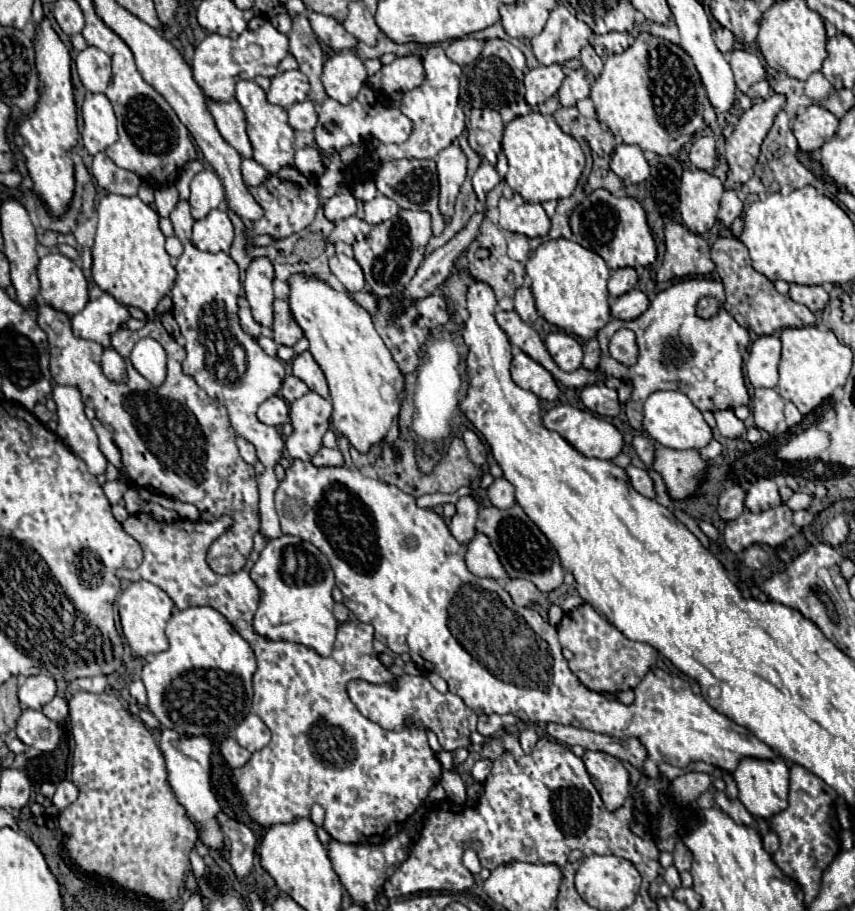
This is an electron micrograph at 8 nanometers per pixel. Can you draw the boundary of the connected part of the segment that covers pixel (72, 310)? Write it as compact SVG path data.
M59 252L43 256L37 264L37 276L41 282L41 298L47 306L73 316L89 302L87 280L81 268L67 256Z

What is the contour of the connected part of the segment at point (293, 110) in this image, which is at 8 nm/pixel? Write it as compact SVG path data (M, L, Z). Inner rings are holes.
M305 100L305 102L297 102L293 104L289 110L289 122L295 130L307 130L311 132L315 128L317 122L317 112L315 112L315 104Z

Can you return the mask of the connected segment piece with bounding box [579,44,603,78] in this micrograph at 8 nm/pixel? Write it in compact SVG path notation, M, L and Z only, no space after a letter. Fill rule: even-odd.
M591 44L583 46L583 50L581 50L581 58L579 58L579 60L583 62L585 70L589 70L595 78L601 74L601 70L603 70L603 60L595 54L595 50L593 50Z

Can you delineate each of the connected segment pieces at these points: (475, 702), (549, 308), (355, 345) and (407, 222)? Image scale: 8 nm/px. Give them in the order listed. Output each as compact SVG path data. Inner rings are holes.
M293 460L291 468L287 470L287 476L285 480L279 484L277 492L275 492L275 504L277 504L277 514L279 514L279 520L281 520L281 530L285 534L295 534L311 544L315 544L329 560L333 572L335 572L335 578L337 578L337 588L343 592L345 600L343 604L361 620L361 622L367 622L375 628L375 638L389 646L389 650L393 650L395 654L403 654L403 652L409 652L411 654L411 660L421 668L421 670L429 670L429 672L437 672L441 678L445 678L445 682L449 684L449 690L459 694L467 706L471 710L475 710L479 716L481 714L513 714L517 716L521 722L525 724L535 724L537 722L555 722L555 724L565 724L565 726L575 726L575 728L585 728L585 730L591 730L591 732L597 732L597 734L605 734L605 736L611 736L611 738L637 738L645 750L647 750L647 758L643 762L643 772L651 778L661 778L659 771L659 764L665 762L665 764L671 764L671 766L679 766L679 768L685 768L697 760L703 760L707 764L713 764L717 768L723 768L727 772L733 772L737 762L745 756L751 756L751 758L773 758L775 752L765 744L761 742L759 738L755 738L755 734L751 734L747 728L735 724L733 720L729 720L727 716L719 714L717 710L713 710L701 696L695 696L689 688L687 682L683 682L679 676L671 676L667 672L663 672L661 668L651 668L647 672L647 676L641 680L639 686L635 686L633 704L621 704L617 700L607 700L603 694L593 692L579 682L579 678L569 670L567 666L567 660L563 658L561 654L561 644L557 640L557 630L555 626L551 626L549 622L543 622L543 618L539 616L539 612L531 610L531 608L519 608L513 604L511 596L503 590L503 586L493 580L493 578L475 578L475 574L471 574L465 566L465 548L451 536L445 520L435 514L433 510L423 510L415 504L415 498L409 496L409 494L403 494L397 486L389 486L385 482L379 482L379 480L373 480L373 478L367 478L363 476L359 470L351 470L347 466L341 466L341 468L315 468L311 462L299 462L299 460Z
M565 238L545 240L529 258L527 274L533 280L531 292L537 302L537 312L549 324L565 330L567 334L589 340L595 338L611 320L607 292L609 268L599 254L583 248L581 244Z
M295 274L295 278L291 278L289 286L291 286L291 296L289 296L291 314L293 314L295 322L303 328L303 332L311 344L309 350L311 350L315 362L321 366L321 370L327 378L329 390L331 390L331 400L333 400L331 422L333 422L335 430L339 430L353 448L357 448L359 452L369 452L375 444L379 444L385 438L385 434L389 432L389 428L393 424L393 418L399 416L401 402L405 400L405 378L403 378L397 362L393 360L389 348L377 334L369 312L365 308L361 308L357 302L353 302L347 292L333 290L327 282L303 278L299 274Z
M399 210L395 218L389 218L377 224L371 234L353 246L355 260L365 272L365 282L371 286L375 296L389 298L399 296L409 280L415 276L417 268L425 258L425 246L431 238L431 214L429 212L413 212Z

